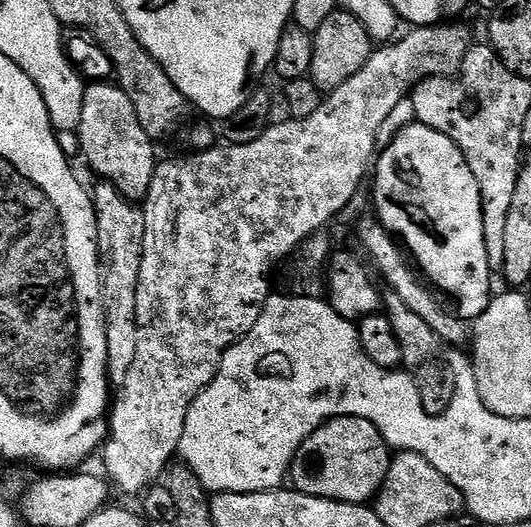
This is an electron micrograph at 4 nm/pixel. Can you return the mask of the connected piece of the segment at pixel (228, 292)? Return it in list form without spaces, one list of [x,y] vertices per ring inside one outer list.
[[[459,23],[415,27],[407,31],[411,33],[405,34],[406,32],[404,32],[398,39],[380,44],[372,52],[365,67],[361,67],[361,71],[357,71],[357,75],[353,75],[353,79],[349,79],[349,83],[341,83],[341,87],[326,94],[323,104],[317,107],[317,111],[313,111],[313,115],[309,115],[309,119],[292,119],[289,123],[280,125],[270,124],[261,135],[261,139],[253,139],[253,143],[220,144],[209,150],[188,152],[188,157],[175,157],[172,161],[160,160],[156,164],[155,174],[149,183],[149,191],[141,205],[145,219],[145,243],[141,255],[141,275],[137,283],[137,355],[133,358],[133,367],[129,367],[129,375],[125,375],[125,383],[118,386],[117,396],[110,406],[107,439],[101,446],[103,465],[107,468],[105,476],[118,492],[120,489],[123,493],[142,494],[164,476],[165,470],[178,454],[185,419],[189,415],[189,407],[194,403],[195,397],[205,387],[209,387],[209,383],[213,383],[221,359],[230,345],[236,345],[245,335],[249,335],[249,331],[253,331],[253,323],[257,323],[257,319],[261,319],[261,311],[265,307],[268,297],[273,293],[272,277],[277,266],[286,261],[291,252],[306,237],[327,227],[327,224],[354,199],[355,192],[358,191],[359,184],[363,181],[363,176],[366,173],[368,176],[369,166],[376,156],[377,131],[380,130],[381,123],[385,122],[385,119],[391,114],[393,107],[401,100],[407,99],[411,90],[416,85],[420,85],[426,77],[454,78],[462,69],[464,59],[469,56],[473,38],[465,26],[455,24]]]

